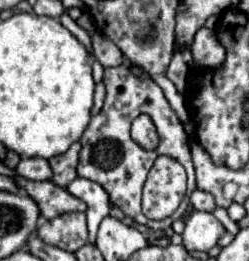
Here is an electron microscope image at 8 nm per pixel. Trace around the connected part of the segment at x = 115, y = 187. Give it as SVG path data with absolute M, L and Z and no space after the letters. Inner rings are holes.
M125 64L115 66L115 68L105 68L103 84L107 88L105 104L103 104L101 112L91 118L85 134L81 136L83 150L79 156L77 174L101 184L107 190L111 204L121 208L125 212L125 216L133 218L139 224L145 224L147 228L167 230L177 218L181 218L185 214L185 210L189 206L189 196L195 190L195 170L193 170L187 134L183 130L183 124L179 122L179 118L171 110L161 88L151 78L135 78ZM139 114L149 114L157 126L159 146L155 150L147 152L147 150L139 148L137 142L133 142L133 138L129 136L129 126ZM159 154L173 154L173 158L185 166L185 170L187 170L187 196L181 202L181 206L175 210L175 214L171 214L169 218L149 220L141 212L141 190L143 190L147 172L151 170L151 166Z

